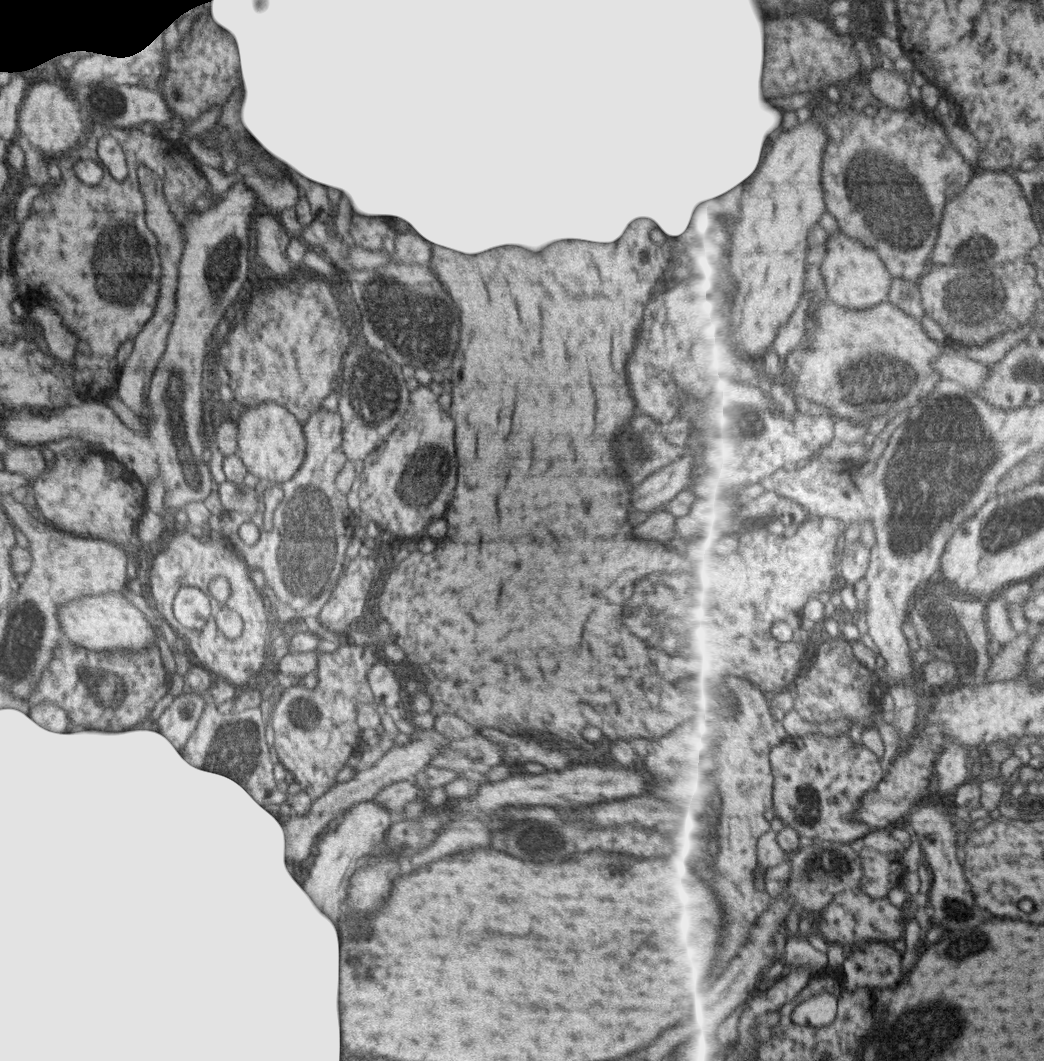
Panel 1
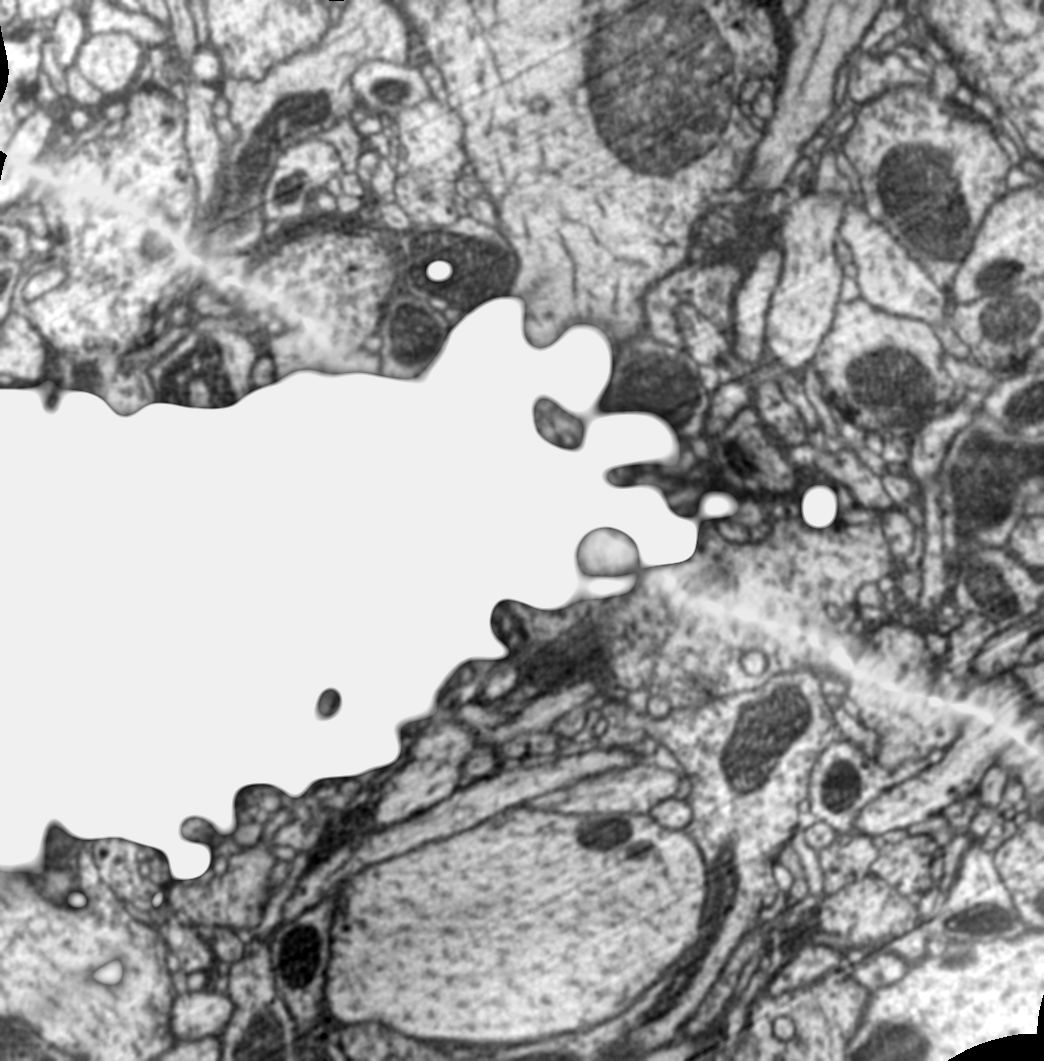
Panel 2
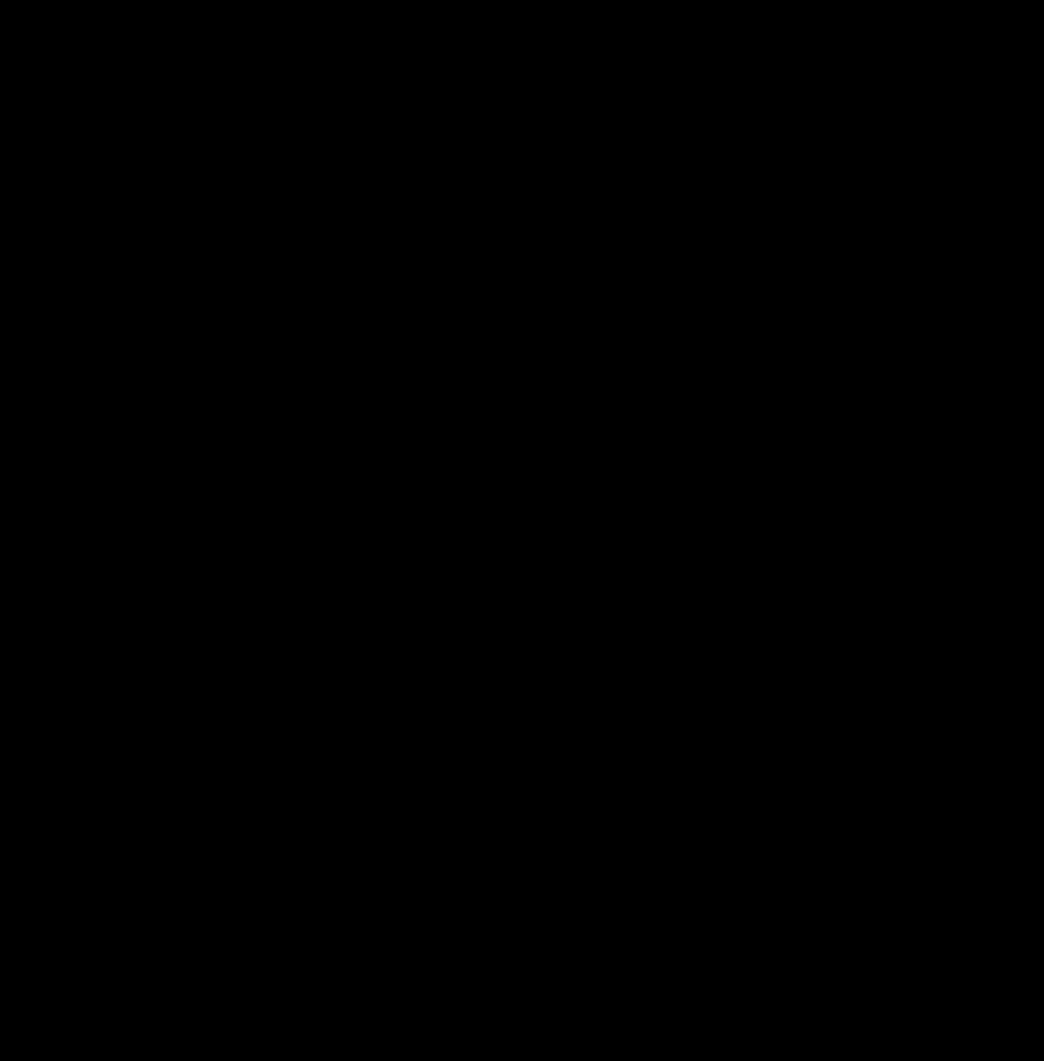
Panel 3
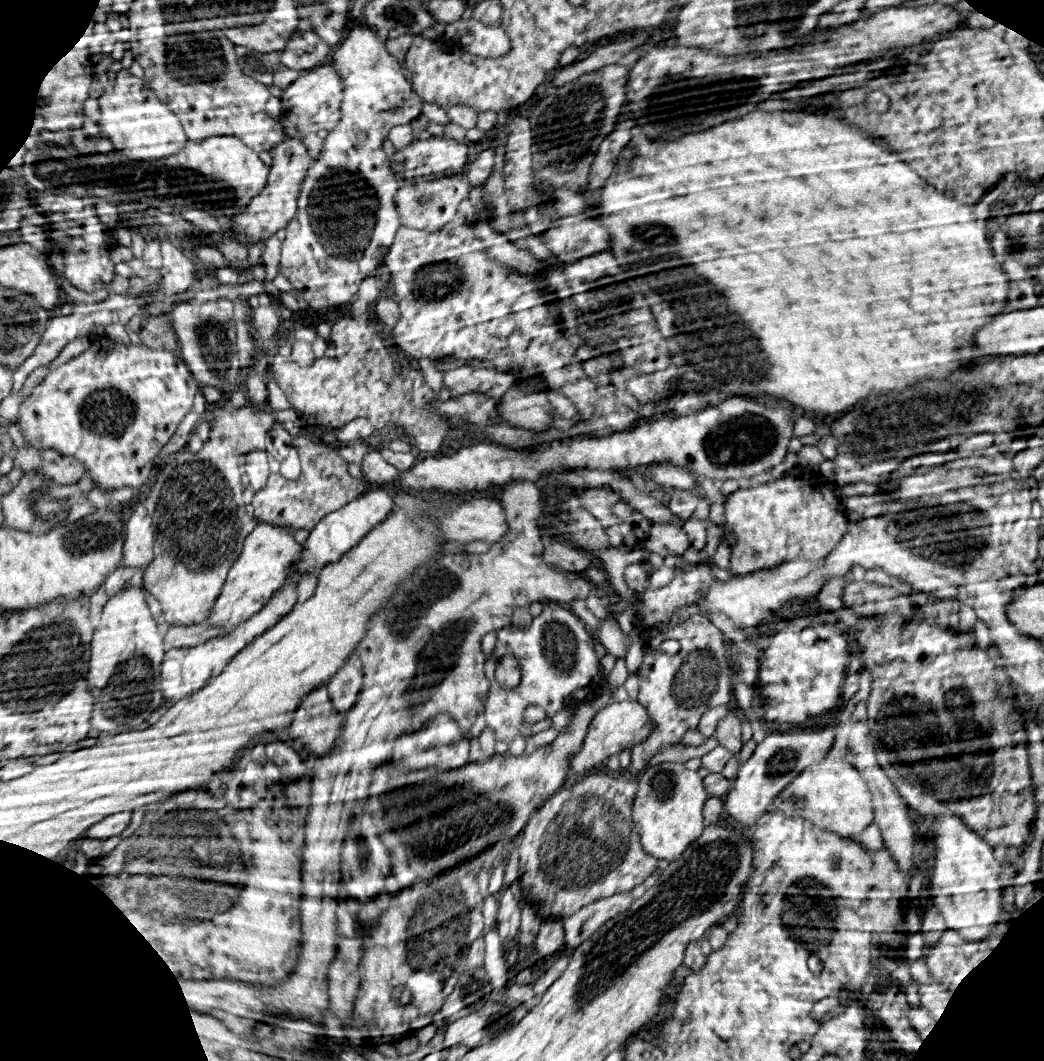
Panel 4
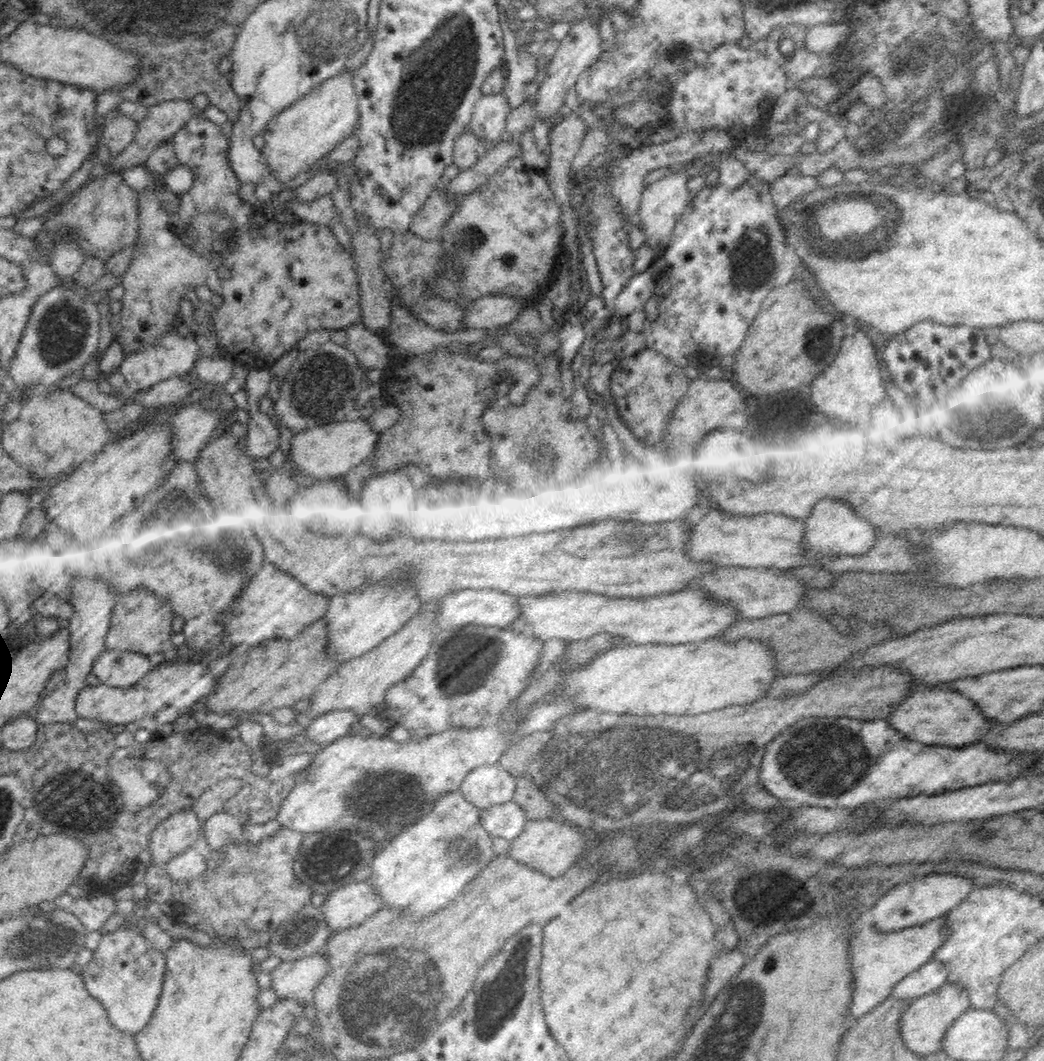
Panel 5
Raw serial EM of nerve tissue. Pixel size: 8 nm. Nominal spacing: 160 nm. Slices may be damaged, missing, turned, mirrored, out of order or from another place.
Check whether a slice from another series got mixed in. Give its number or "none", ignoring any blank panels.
5

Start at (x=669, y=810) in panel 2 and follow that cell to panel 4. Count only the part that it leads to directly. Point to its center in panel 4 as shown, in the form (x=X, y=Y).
(x=573, y=238)

